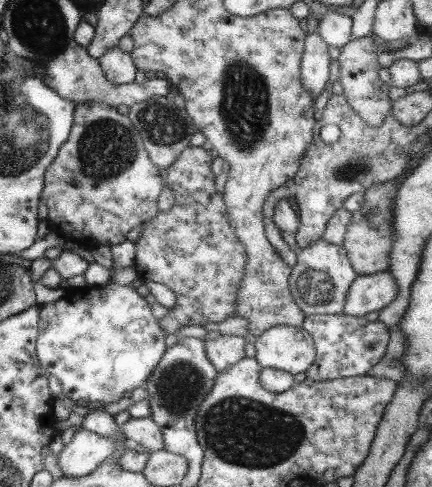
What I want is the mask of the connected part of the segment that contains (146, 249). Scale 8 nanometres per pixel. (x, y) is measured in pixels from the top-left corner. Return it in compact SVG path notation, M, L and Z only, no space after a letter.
M188 146L182 153L177 157L177 160L173 162L170 167L167 167L166 183L172 191L172 195L176 200L174 207L170 211L160 211L152 219L144 223L145 228L140 234L138 240L135 241L137 245L137 250L135 253L135 265L139 277L144 280L155 281L156 283L163 283L166 287L169 287L176 295L176 302L170 312L168 312L163 318L159 319L159 326L163 329L165 335L170 335L171 333L176 333L182 327L186 325L198 325L198 327L205 327L207 323L220 323L228 319L228 317L233 317L237 313L237 293L241 288L241 281L245 276L245 265L247 264L247 255L245 252L244 244L241 243L240 239L236 235L235 229L229 220L229 213L224 197L222 193L216 192L215 173L212 171L211 165L213 162L212 155L210 151L205 150L202 146Z

